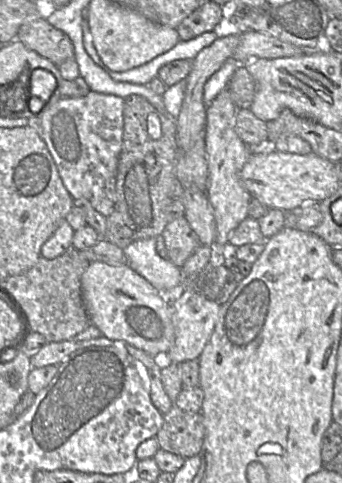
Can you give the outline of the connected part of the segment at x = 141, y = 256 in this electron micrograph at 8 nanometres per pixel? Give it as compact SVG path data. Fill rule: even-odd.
M156 237L142 239L130 243L125 248L122 248L125 254L127 265L144 277L162 294L177 286L184 280L181 268L175 266L169 259L163 259L156 251Z

